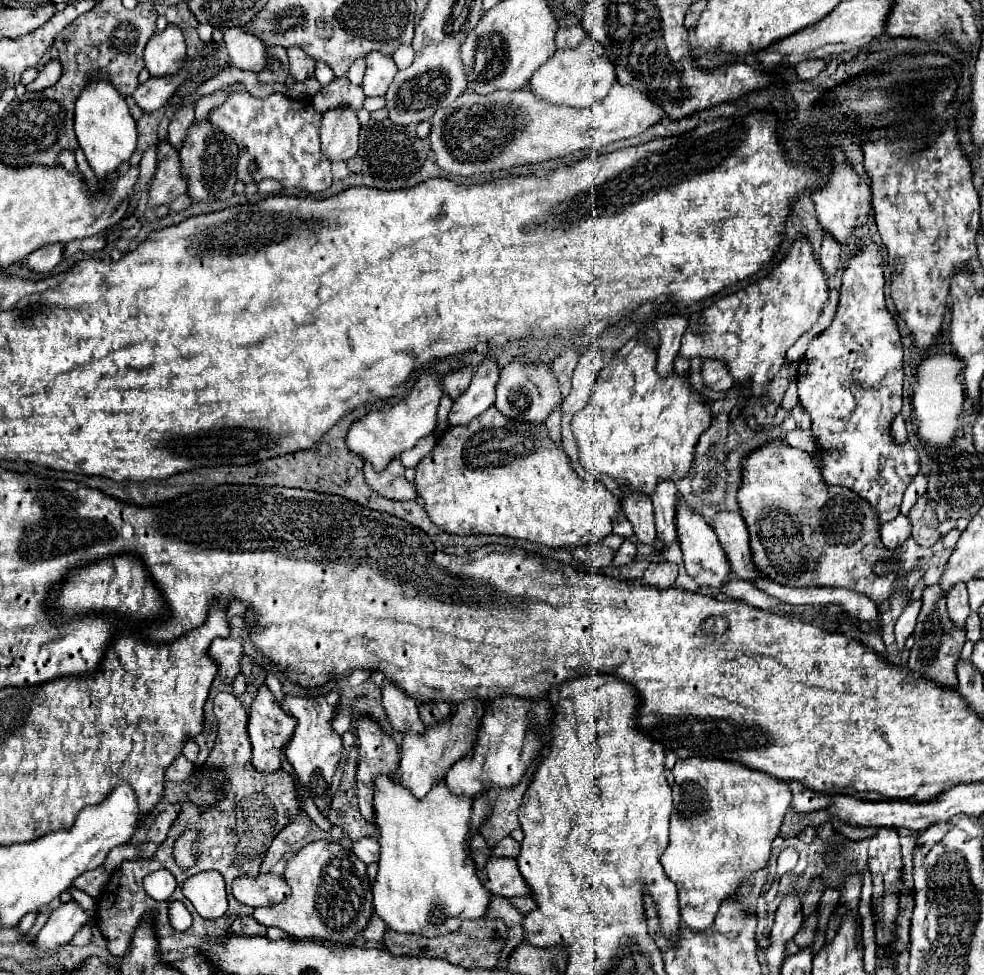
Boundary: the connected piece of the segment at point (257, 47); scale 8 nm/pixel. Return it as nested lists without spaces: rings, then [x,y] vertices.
[[[244,27],[224,29],[224,43],[230,55],[230,61],[238,69],[248,69],[258,73],[266,61],[264,45],[256,35],[250,35]]]

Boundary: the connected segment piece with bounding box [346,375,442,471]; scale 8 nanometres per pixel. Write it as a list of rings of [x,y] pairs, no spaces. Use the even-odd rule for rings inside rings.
[[[422,375],[412,389],[412,393],[402,399],[398,405],[392,405],[382,411],[370,411],[362,419],[354,421],[348,435],[346,435],[346,445],[348,449],[358,455],[362,461],[368,461],[374,471],[382,471],[392,459],[400,457],[406,449],[416,445],[418,439],[430,435],[436,425],[436,409],[442,399],[442,389],[440,381],[434,375]]]

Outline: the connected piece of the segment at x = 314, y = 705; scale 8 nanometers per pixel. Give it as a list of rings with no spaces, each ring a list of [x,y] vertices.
[[[330,691],[328,695],[314,697],[314,699],[304,699],[304,697],[292,697],[290,695],[282,701],[282,709],[298,721],[294,735],[286,745],[286,757],[288,757],[288,761],[294,769],[300,785],[308,793],[312,793],[312,795],[316,793],[314,795],[316,805],[330,805],[330,801],[332,801],[330,785],[332,785],[332,775],[334,775],[334,771],[338,767],[338,761],[340,761],[340,751],[342,751],[342,739],[330,727],[338,699],[340,699],[338,691]]]

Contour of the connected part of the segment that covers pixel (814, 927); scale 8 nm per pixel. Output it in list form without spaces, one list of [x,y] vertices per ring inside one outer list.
[[[816,909],[810,917],[804,919],[800,931],[798,931],[796,937],[794,937],[794,943],[796,943],[800,949],[812,947],[812,943],[814,943],[814,939],[816,939],[816,933],[818,933],[818,909]]]

